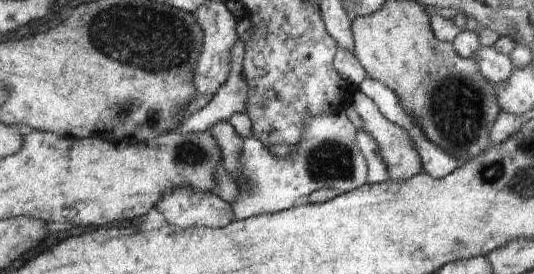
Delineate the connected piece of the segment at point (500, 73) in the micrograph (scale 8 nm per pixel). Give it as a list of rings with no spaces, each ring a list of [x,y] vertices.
[[[479,46],[472,59],[475,59],[479,71],[493,85],[503,85],[514,70],[510,56],[499,53],[493,46]]]

